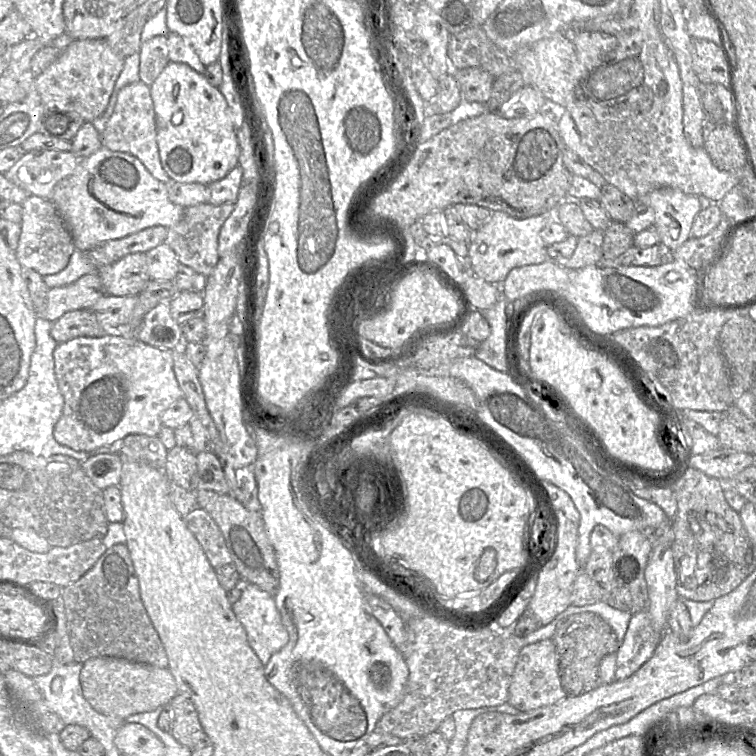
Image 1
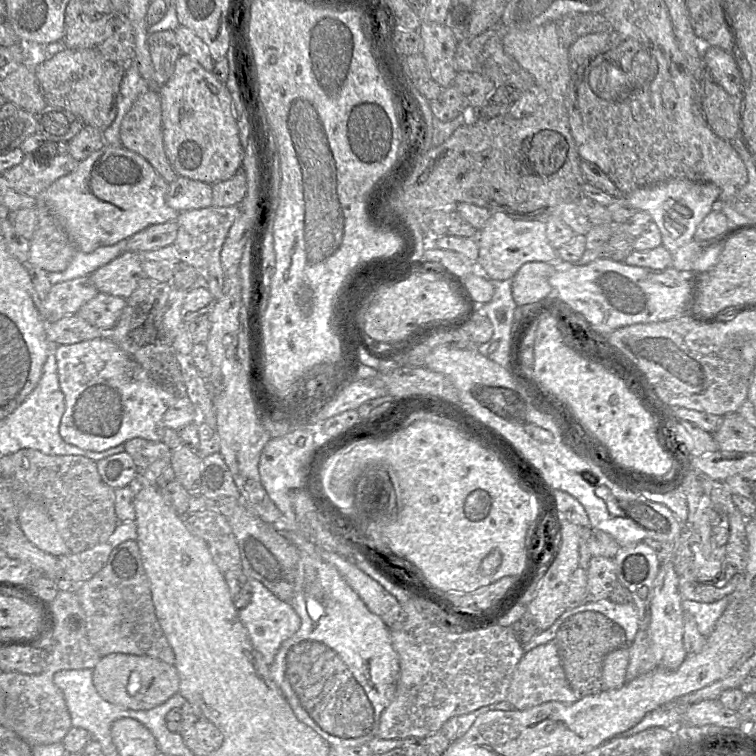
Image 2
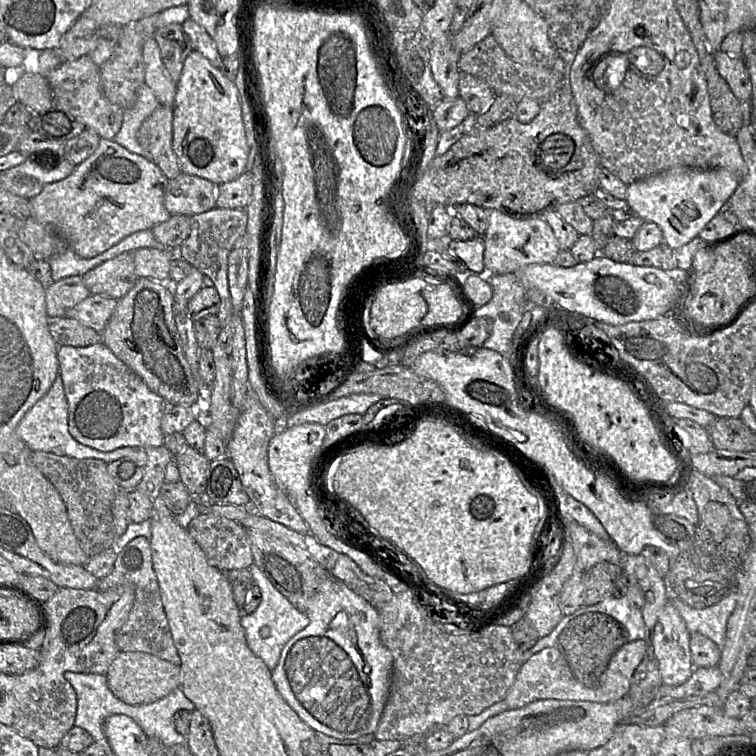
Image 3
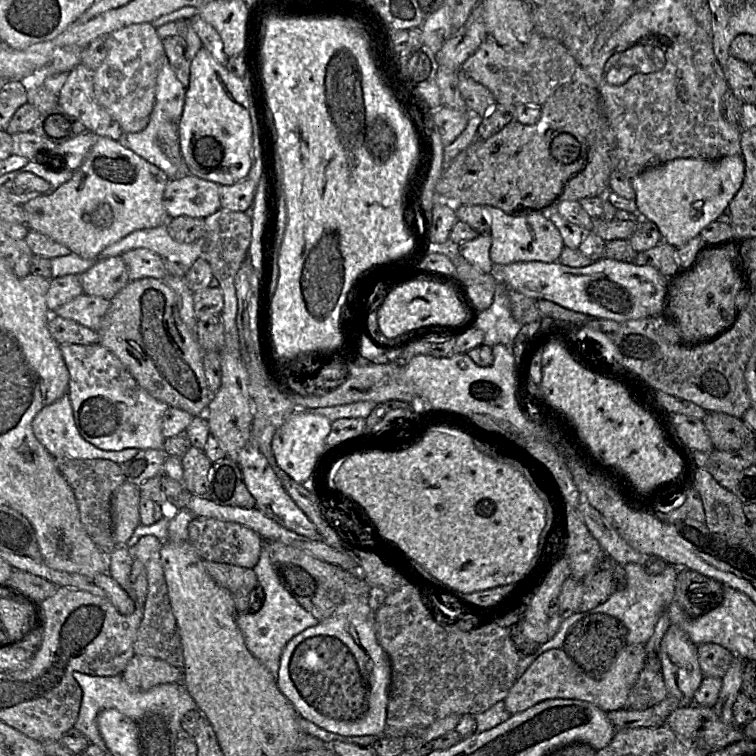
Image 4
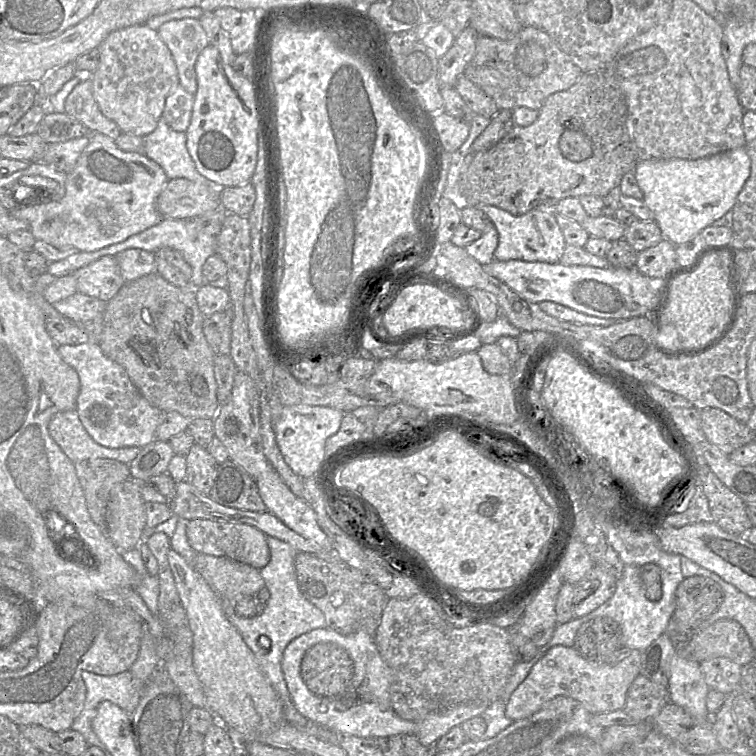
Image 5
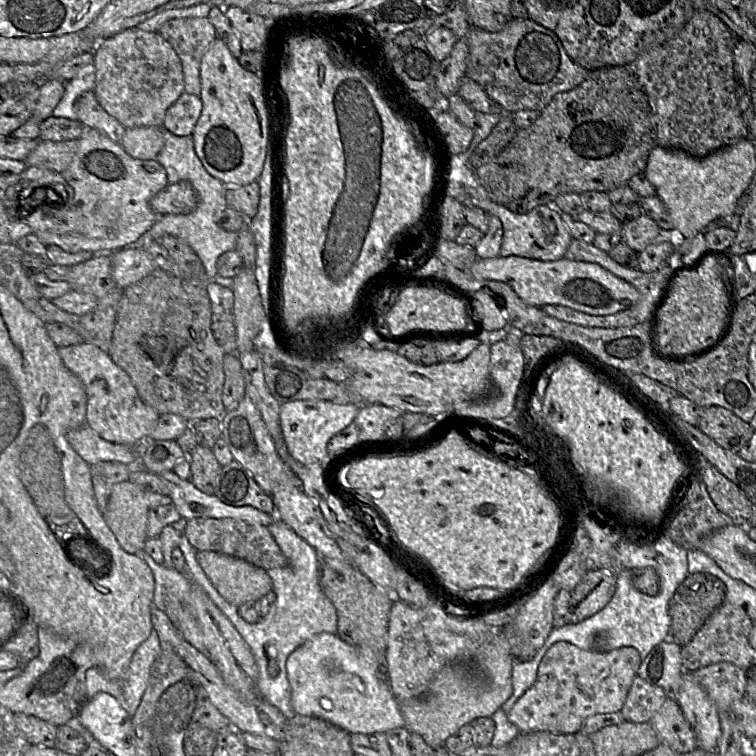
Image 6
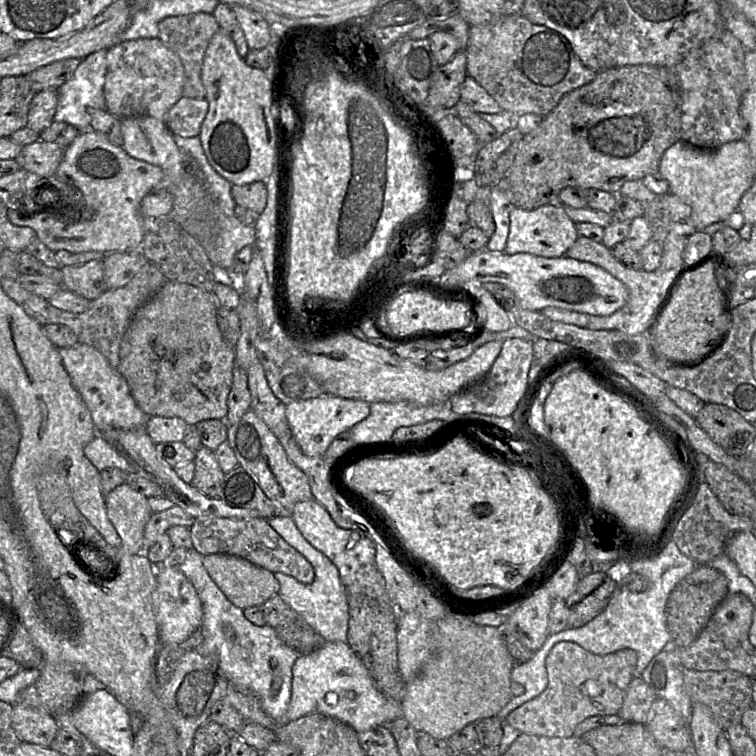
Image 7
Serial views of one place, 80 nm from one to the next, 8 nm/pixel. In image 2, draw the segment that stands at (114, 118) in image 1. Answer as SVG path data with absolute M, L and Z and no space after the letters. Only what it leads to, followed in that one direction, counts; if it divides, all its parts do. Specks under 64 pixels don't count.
M150 89L140 95L134 102L121 122L120 140L124 148L144 157L167 183L170 184L179 177L171 166L165 152L161 99L158 89Z

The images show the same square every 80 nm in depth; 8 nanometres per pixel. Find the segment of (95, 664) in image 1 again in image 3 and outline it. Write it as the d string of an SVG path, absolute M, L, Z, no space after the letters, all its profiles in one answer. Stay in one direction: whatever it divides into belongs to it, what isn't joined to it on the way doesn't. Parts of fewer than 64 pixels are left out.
M122 652L111 663L107 673L108 687L121 701L129 705L153 703L181 688L181 668L152 654Z

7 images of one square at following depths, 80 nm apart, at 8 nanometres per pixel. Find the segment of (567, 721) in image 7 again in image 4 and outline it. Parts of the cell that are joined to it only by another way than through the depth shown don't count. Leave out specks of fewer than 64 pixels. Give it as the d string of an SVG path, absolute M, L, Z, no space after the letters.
M626 644L610 668L599 679L590 678L562 648L553 648L539 655L508 691L505 708L511 714L522 712L547 699L577 699L594 704L605 712L625 708L630 690L645 665L645 645Z

